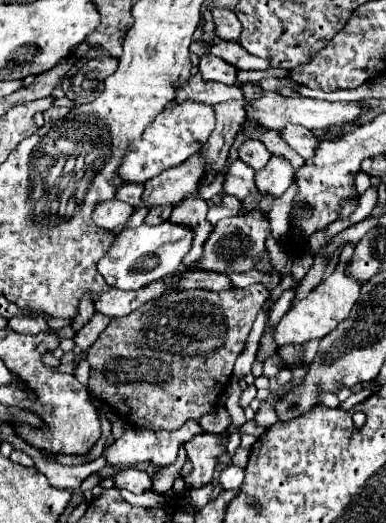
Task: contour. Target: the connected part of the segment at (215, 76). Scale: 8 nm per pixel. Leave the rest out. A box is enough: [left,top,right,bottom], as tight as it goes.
[198,55,236,83]

